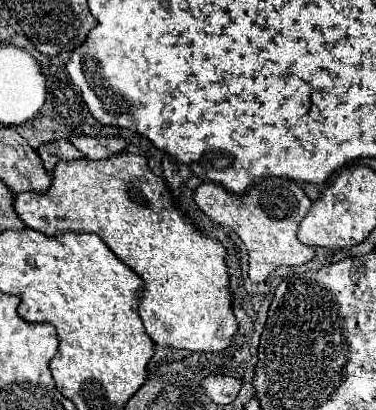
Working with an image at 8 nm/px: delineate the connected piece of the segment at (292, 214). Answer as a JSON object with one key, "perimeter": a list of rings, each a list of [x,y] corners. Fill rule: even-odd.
{"perimeter":[[[263,178],[237,196],[215,182],[203,182],[195,192],[195,204],[211,220],[231,226],[245,242],[249,250],[249,278],[253,282],[263,282],[277,266],[301,266],[315,256],[313,248],[297,240],[299,222],[311,208],[311,200],[303,188],[289,178]]]}

